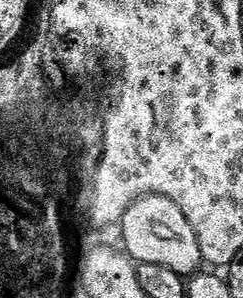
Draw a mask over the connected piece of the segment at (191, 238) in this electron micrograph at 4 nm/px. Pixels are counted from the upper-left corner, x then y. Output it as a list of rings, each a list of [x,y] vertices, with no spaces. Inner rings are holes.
[[[145,194],[137,198],[124,212],[121,230],[121,245],[135,263],[164,264],[164,268],[172,268],[172,272],[183,276],[199,273],[203,265],[200,244],[196,240],[196,232],[192,232],[192,224],[188,224],[184,212],[180,212],[180,208],[176,208],[176,204],[164,196]]]

